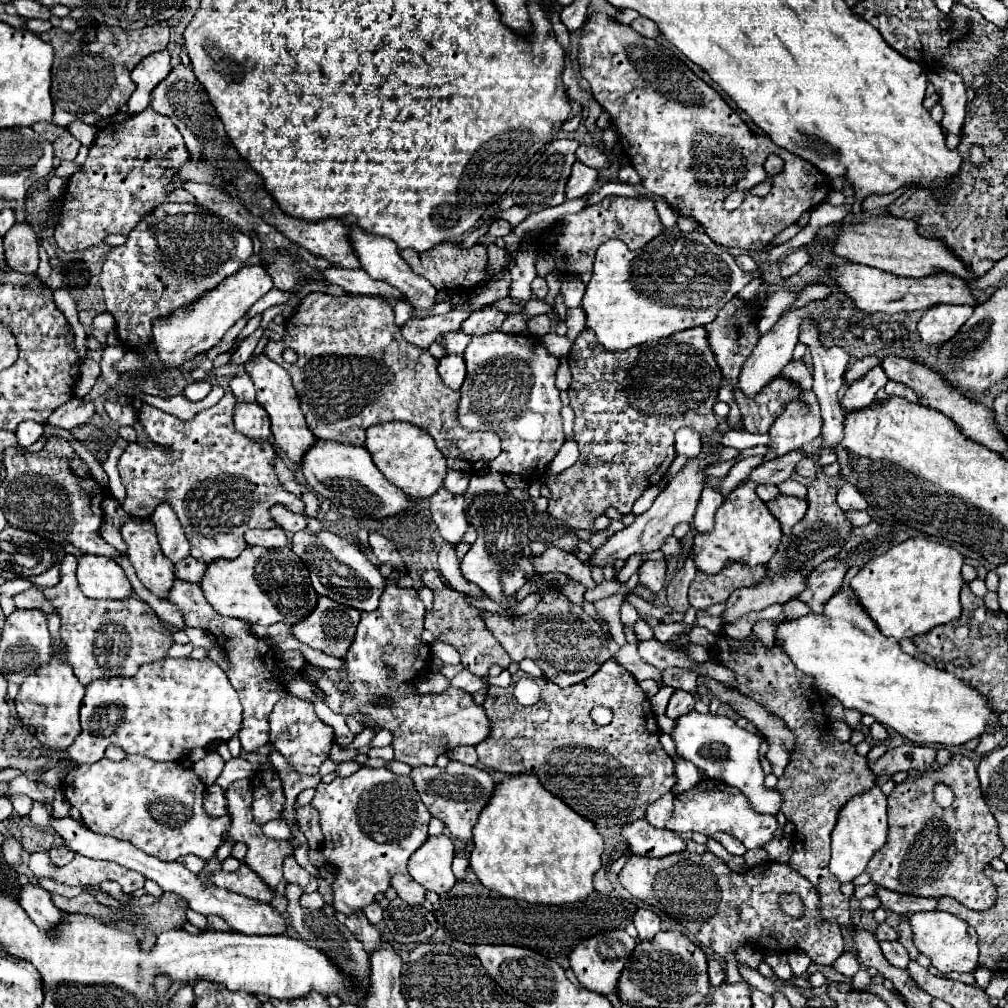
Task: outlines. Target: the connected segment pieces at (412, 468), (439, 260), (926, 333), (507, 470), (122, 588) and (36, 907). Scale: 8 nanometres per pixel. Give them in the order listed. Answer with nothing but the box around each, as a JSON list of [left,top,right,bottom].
[[366,422,446,498],[402,242,488,292],[918,304,974,346],[458,332,564,478],[78,554,132,600],[20,884,62,926]]

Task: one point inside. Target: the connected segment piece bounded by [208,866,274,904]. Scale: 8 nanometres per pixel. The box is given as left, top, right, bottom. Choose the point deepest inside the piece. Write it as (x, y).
(242, 881)

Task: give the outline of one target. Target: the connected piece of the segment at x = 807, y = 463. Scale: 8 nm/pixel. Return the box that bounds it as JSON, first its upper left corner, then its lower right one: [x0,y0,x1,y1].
[796,458,816,478]

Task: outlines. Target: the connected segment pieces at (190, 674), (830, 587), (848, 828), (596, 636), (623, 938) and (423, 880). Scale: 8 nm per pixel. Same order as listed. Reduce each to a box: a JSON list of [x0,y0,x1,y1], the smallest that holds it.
[[60,658,242,764],[798,560,848,614],[830,786,888,882],[480,586,612,688],[568,930,638,994],[408,834,456,894]]

